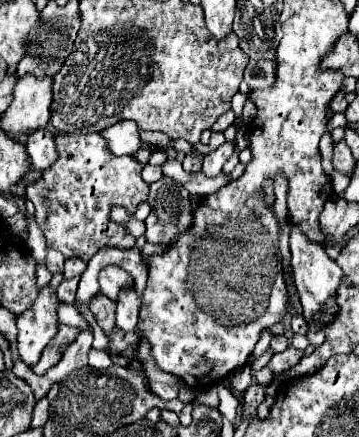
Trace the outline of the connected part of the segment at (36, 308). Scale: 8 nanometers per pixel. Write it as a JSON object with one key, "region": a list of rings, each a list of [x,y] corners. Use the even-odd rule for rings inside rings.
{"region":[[[44,287],[32,307],[16,317],[18,325],[18,353],[26,365],[36,365],[44,347],[50,343],[54,333],[58,333],[56,317],[58,299]]]}

